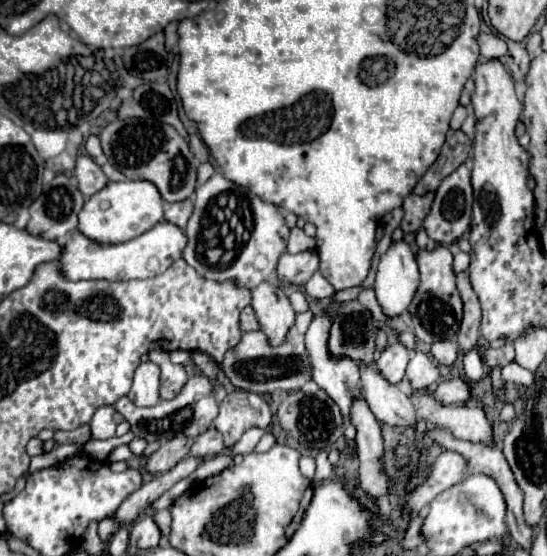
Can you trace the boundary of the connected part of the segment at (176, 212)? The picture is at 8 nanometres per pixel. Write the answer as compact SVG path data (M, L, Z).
M185 200L185 202L175 202L175 204L167 204L165 206L165 214L163 214L163 220L179 226L181 230L185 228L189 216L193 212L193 206L191 206L191 200Z

